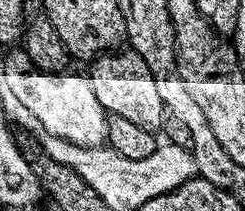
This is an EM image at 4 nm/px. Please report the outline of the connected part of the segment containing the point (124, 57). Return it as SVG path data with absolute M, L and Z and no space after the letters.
M115 49L98 56L89 64L88 78L92 85L92 93L96 93L96 101L110 115L125 117L140 125L140 129L158 133L163 130L164 108L160 101L160 93L156 89L156 77L152 77L152 69L144 65L144 57L133 49Z

